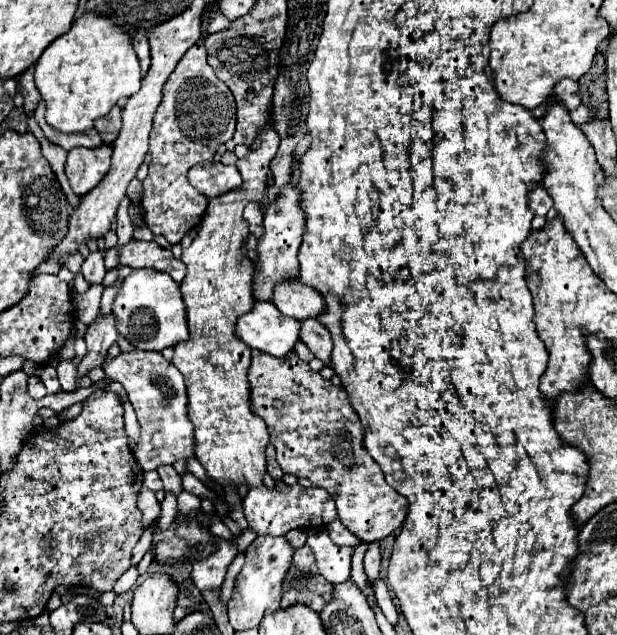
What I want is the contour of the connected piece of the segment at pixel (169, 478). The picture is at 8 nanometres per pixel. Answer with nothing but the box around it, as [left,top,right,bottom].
[157,465,183,495]

